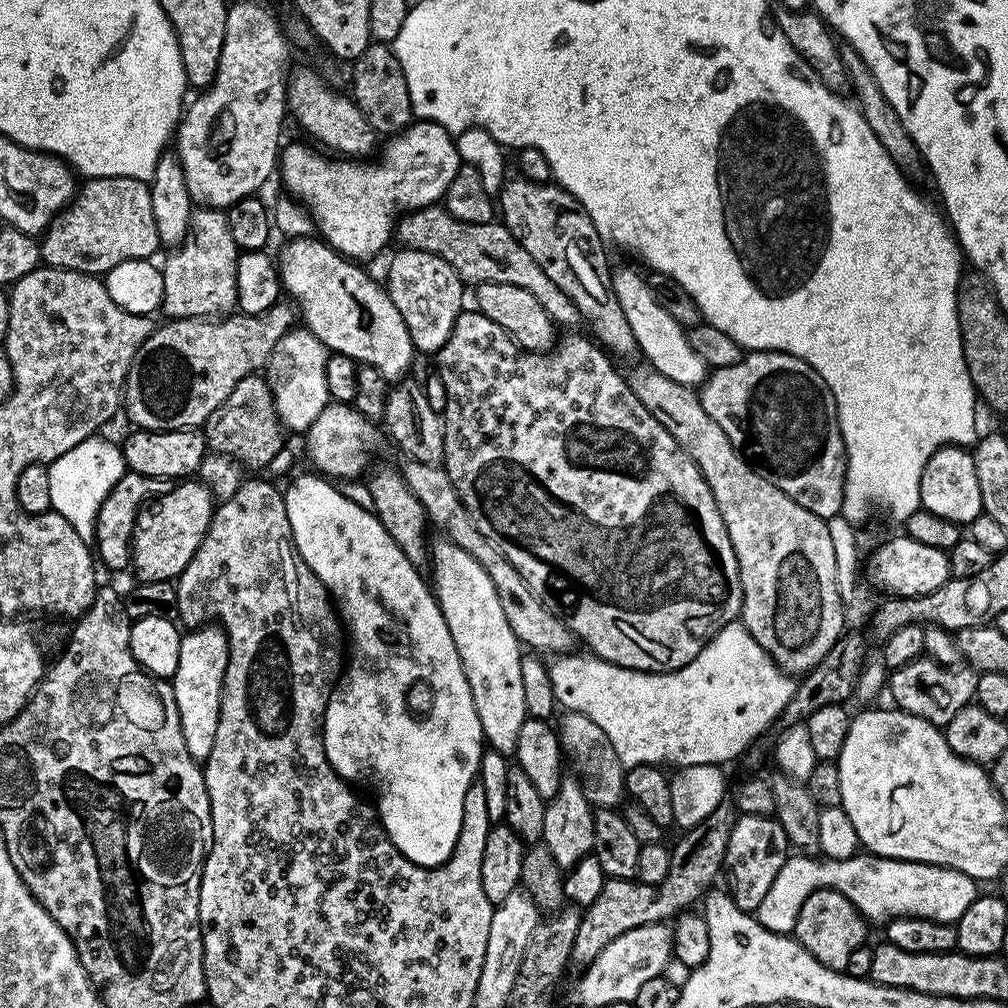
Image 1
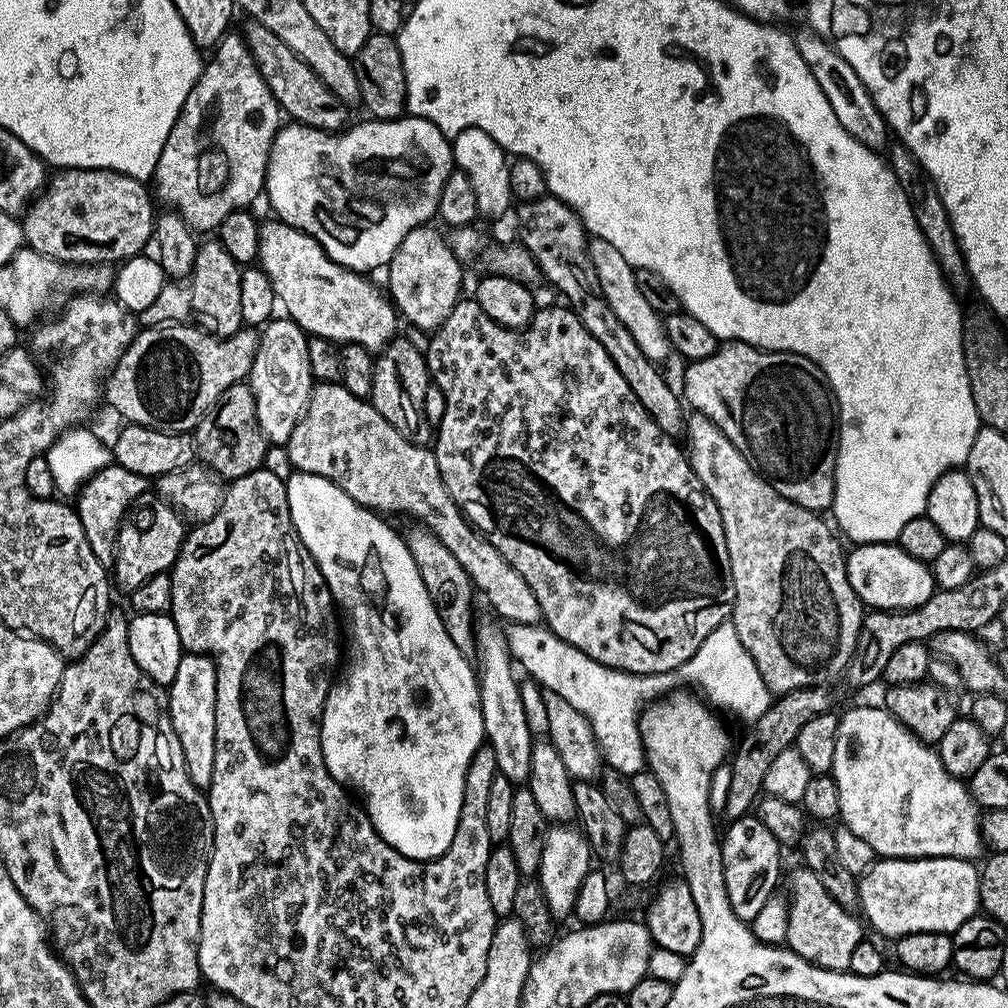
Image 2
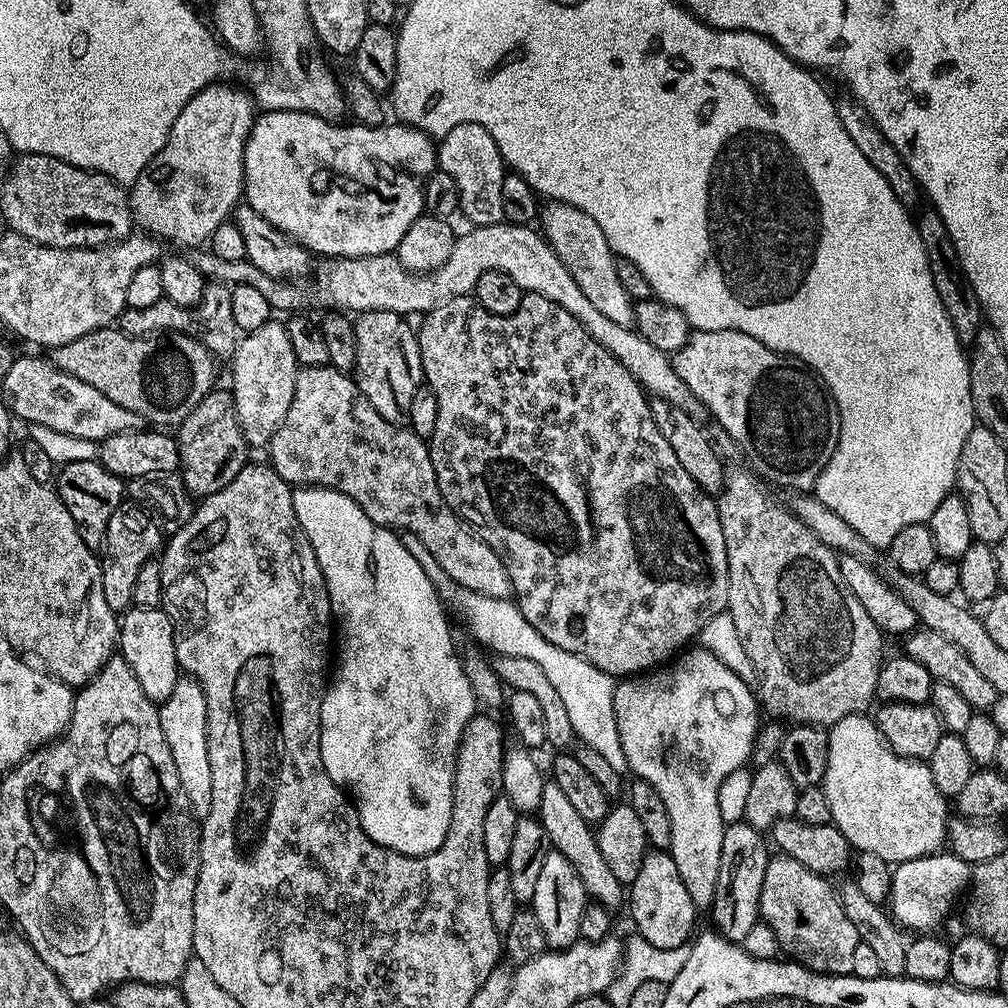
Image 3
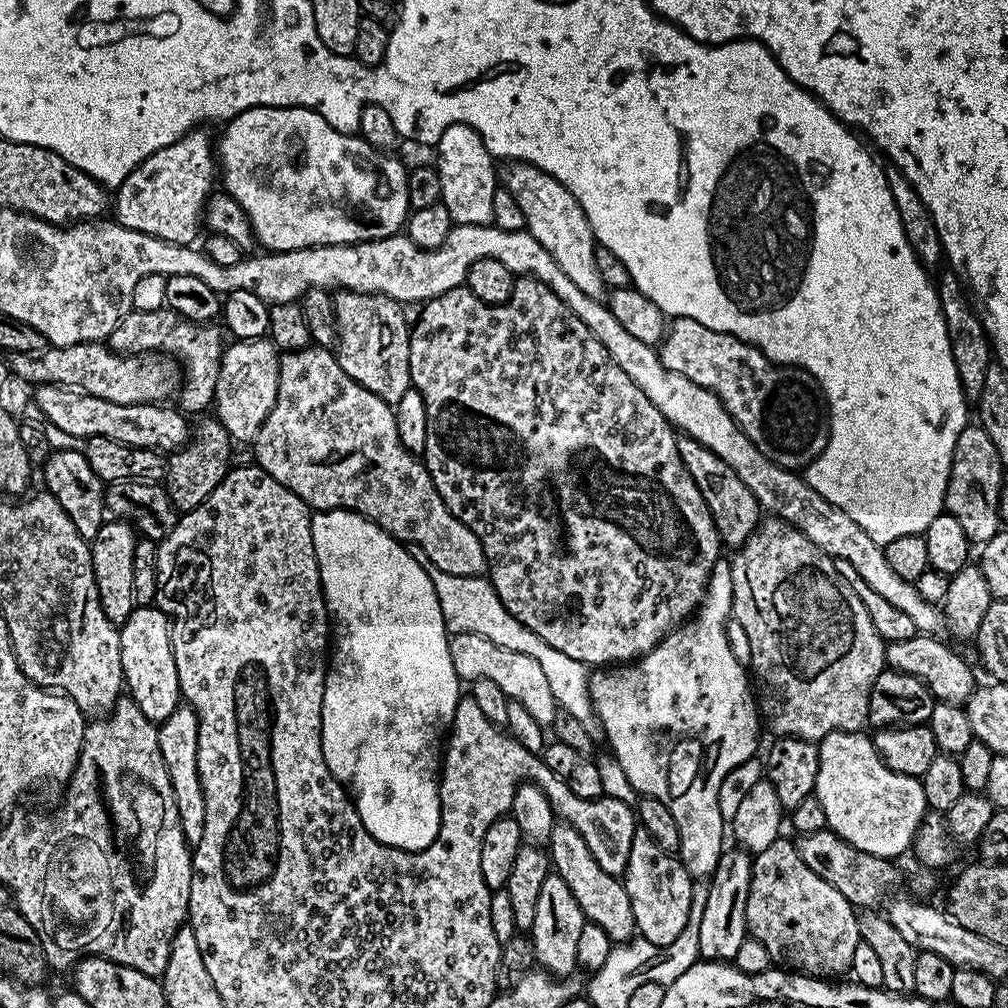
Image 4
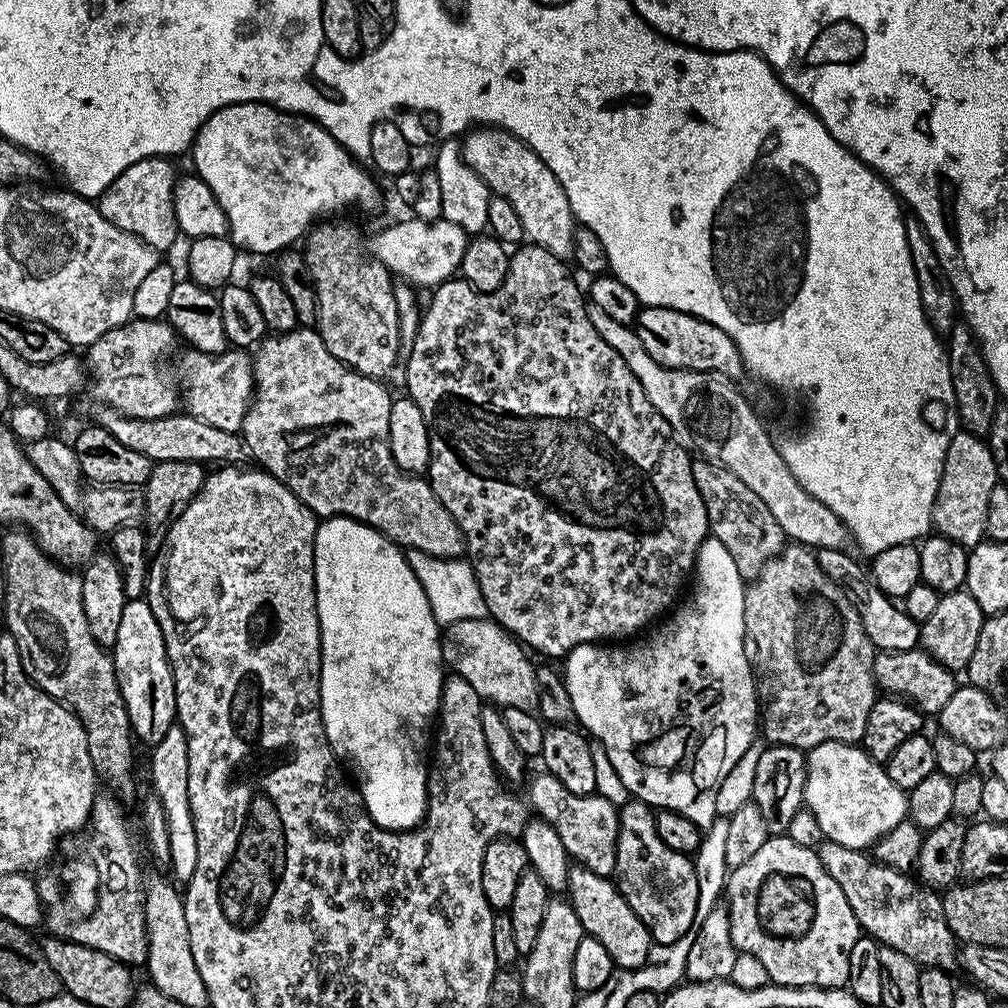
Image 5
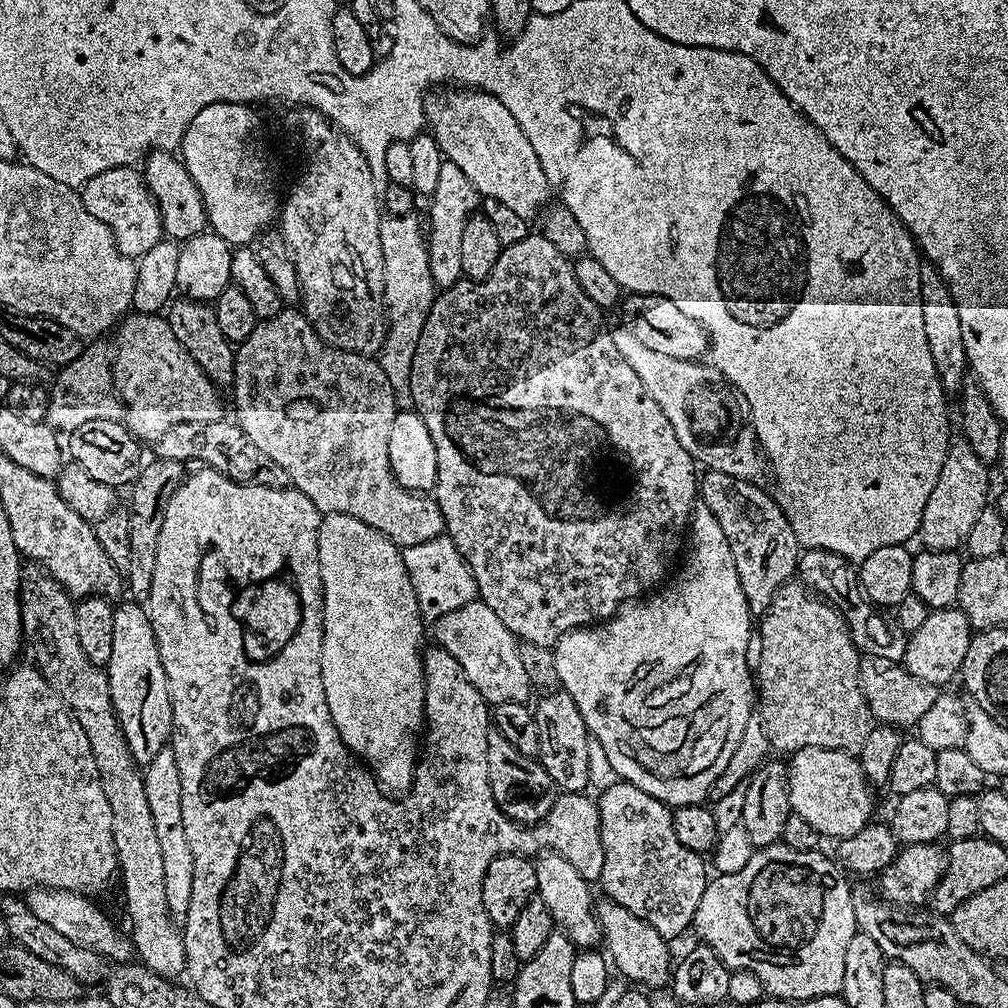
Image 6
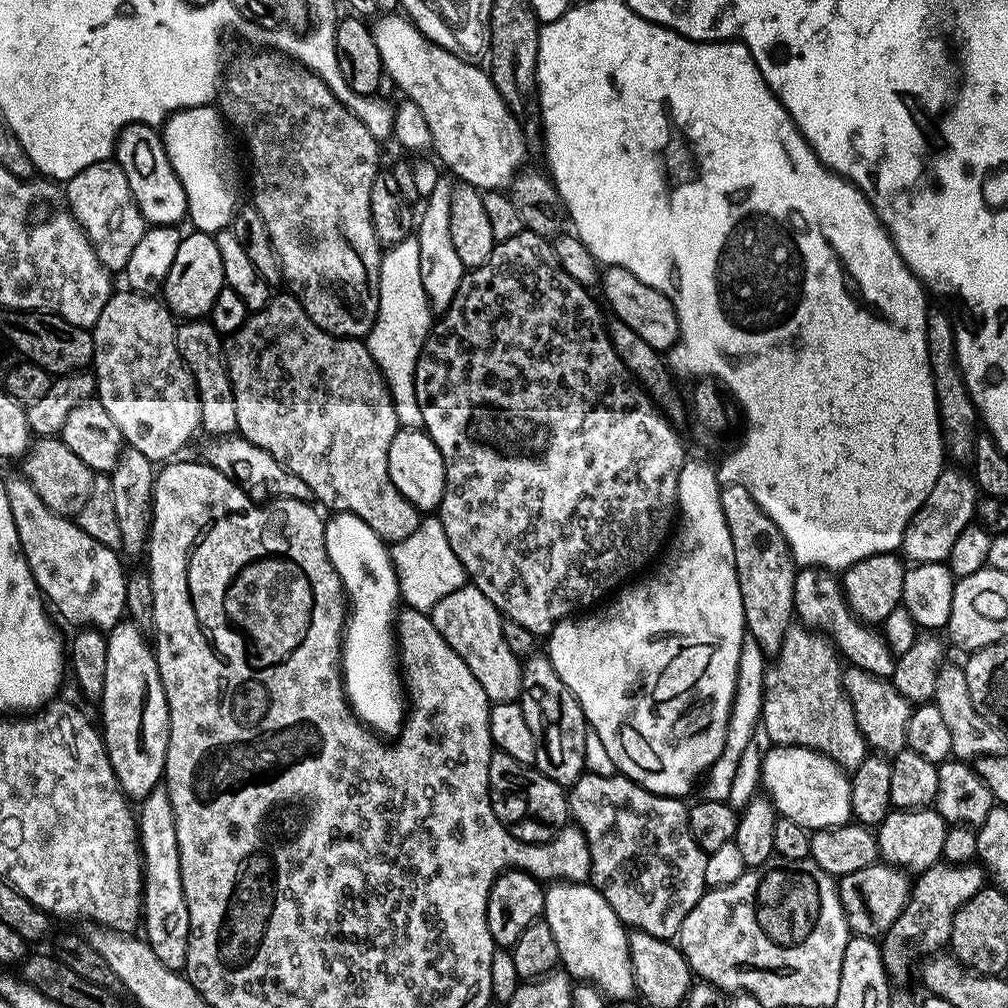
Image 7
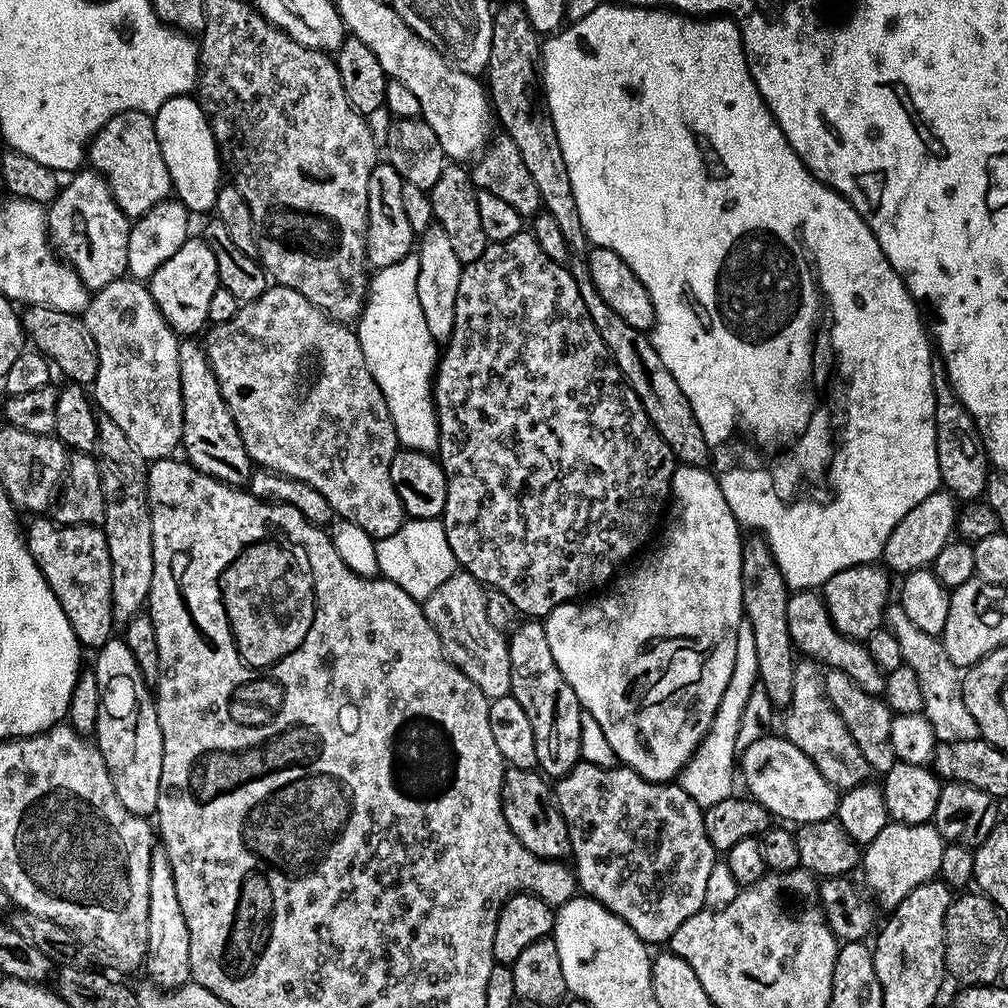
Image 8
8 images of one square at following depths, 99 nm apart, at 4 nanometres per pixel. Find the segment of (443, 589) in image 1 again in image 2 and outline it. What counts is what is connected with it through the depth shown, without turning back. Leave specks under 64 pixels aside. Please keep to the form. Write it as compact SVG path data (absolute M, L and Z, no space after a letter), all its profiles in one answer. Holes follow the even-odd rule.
M495 619L492 620L479 621L476 624L476 646L478 661L480 660L478 679L484 735L487 747L494 750L497 773L506 777L513 786L520 786L527 781L530 774L530 754L534 737L530 726L526 726L518 676L512 673L514 661L511 653L508 652L504 628Z

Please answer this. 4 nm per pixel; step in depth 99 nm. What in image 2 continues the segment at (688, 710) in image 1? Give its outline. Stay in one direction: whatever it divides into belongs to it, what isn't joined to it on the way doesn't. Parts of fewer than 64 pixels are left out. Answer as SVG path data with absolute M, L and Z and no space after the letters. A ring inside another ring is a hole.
M730 620L715 627L695 654L675 672L659 672L653 676L636 676L633 672L594 662L594 658L570 646L570 642L562 642L562 638L555 636L543 623L509 623L504 628L504 637L513 661L519 667L521 664L531 679L549 692L562 694L562 698L590 722L603 763L611 771L629 778L646 768L644 738L640 730L641 711L646 702L671 693L677 687L676 678L684 684L697 684L713 707L721 706L743 722L760 718L774 699Z

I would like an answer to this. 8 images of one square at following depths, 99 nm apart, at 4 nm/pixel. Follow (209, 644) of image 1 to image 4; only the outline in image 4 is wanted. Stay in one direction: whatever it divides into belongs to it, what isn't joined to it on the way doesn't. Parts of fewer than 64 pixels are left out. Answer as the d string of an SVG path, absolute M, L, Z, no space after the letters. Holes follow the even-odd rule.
M181 706L159 725L158 746L162 762L166 762L166 774L174 786L174 802L178 806L178 818L182 822L184 837L189 845L202 842L202 830L206 822L206 798L202 794L202 782L198 778L198 718L196 711Z

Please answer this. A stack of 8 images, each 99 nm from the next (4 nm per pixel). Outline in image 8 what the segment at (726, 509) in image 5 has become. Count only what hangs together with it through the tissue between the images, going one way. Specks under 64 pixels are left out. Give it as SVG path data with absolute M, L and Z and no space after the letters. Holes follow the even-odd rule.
M759 534L752 536L743 541L744 549L742 550L742 578L744 585L742 586L742 598L744 599L744 619L750 622L750 630L754 630L754 647L756 657L758 657L758 681L759 687L766 690L766 694L770 697L770 702L780 710L787 709L788 703L794 698L794 670L796 669L796 661L798 653L792 647L792 639L790 638L790 629L786 623L786 602L790 595L788 584L782 578L782 570L778 566L778 562L774 558L774 554L770 550L767 540Z

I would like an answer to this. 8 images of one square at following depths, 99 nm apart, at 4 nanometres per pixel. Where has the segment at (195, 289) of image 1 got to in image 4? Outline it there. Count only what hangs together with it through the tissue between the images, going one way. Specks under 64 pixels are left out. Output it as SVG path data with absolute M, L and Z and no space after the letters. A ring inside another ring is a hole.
M167 306L153 312L127 312L114 326L107 338L107 345L114 352L135 354L138 352L165 352L175 356L184 365L184 381L178 394L179 409L187 415L196 414L211 407L215 399L217 378L224 349L223 331L219 325L194 323L178 315ZM217 326L217 327L216 327Z

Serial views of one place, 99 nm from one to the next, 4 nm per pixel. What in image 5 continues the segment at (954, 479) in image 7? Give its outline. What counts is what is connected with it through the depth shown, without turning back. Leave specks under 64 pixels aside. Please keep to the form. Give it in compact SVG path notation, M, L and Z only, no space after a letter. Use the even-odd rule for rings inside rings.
M957 430L946 450L938 494L934 498L932 528L963 548L975 548L985 539L986 505L990 499L990 490L994 490L997 482L994 454L988 449L987 443L981 437Z

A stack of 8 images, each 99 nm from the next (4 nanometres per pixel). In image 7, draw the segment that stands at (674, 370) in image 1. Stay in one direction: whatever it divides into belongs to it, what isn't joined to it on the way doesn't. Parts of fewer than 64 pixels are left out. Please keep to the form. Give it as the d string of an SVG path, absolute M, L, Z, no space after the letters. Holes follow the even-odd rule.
M384 14L375 23L371 29L378 54L382 54L387 79L392 79L404 91L403 95L413 100L418 110L422 110L426 123L430 125L435 159L444 168L448 167L457 181L472 184L481 190L507 189L521 171L526 137L521 121L508 109L502 94L498 94L492 77L479 63L466 61L432 43L403 14Z

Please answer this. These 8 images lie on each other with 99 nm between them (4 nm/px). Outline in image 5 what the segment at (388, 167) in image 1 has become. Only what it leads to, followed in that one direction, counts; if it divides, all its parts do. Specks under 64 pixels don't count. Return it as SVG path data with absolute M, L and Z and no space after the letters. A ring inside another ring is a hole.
M259 100L231 104L210 114L192 141L191 156L196 167L193 168L195 175L200 176L210 190L214 190L218 206L226 210L228 236L232 243L237 249L249 248L260 256L271 257L291 249L295 240L303 241L307 237L317 221L335 217L332 215L343 208L356 207L372 212L380 204L377 177L367 167L364 169L356 161L357 157L347 152L321 124L309 120L307 116L281 112Z

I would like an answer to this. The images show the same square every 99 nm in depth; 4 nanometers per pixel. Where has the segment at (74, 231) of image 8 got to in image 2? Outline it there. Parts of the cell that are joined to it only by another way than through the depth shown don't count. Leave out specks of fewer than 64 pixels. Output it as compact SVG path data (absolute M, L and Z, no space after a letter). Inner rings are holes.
M232 35L221 38L211 53L212 61L201 67L198 82L194 82L190 94L186 94L186 102L166 138L166 146L162 146L154 177L155 199L179 214L189 228L200 234L211 228L212 231L219 229L226 214L247 209L252 206L248 204L261 199L268 151L282 127L280 103L270 94L270 86L266 86L243 35Z

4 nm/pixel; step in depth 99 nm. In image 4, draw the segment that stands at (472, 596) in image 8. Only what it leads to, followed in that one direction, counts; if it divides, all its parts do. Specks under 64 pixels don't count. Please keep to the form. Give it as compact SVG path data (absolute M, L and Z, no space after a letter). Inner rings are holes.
M463 634L453 635L448 649L453 660L463 662L468 659L462 664L462 668L463 671L464 668L468 671L469 681L481 679L498 682L498 686L502 686L502 694L506 694L509 700L517 700L522 706L526 706L526 710L533 715L534 722L550 726L557 720L558 705L554 690L550 690L550 682L546 682L546 674L542 671L542 666L534 662L534 658L494 646L494 642L483 640L480 636Z

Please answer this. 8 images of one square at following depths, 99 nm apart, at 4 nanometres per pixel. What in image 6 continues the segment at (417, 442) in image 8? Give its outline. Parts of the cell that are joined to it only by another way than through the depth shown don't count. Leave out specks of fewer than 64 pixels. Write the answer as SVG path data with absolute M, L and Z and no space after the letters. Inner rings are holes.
M385 215L380 222L380 241L384 255L384 306L386 309L386 335L378 359L401 409L412 408L410 394L410 370L422 334L422 326L432 308L438 292L437 281L432 279L428 265L428 246L422 228L416 224L404 224L401 217Z

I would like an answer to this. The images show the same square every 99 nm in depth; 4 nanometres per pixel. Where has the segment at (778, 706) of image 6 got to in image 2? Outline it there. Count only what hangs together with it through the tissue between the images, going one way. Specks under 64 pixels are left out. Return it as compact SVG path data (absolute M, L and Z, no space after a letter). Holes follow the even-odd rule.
M693 411L687 417L687 440L688 463L692 465L694 474L707 490L709 498L718 506L718 514L722 514L722 530L726 534L726 550L730 554L730 570L732 571L734 594L736 595L736 604L732 608L730 621L734 626L734 630L737 631L738 638L741 639L742 646L745 647L745 650L749 652L757 664L757 668L762 674L762 679L770 692L776 696L784 696L794 690L815 688L828 682L824 680L830 679L831 676L836 676L839 672L843 673L847 669L848 663L852 661L852 657L856 654L860 623L863 622L866 612L850 586L850 578L846 574L846 548L840 545L841 537L834 531L833 525L827 519L824 521L825 517L823 515L811 512L808 508L803 508L786 498L782 498L782 494L778 494L778 490L774 490L774 486L770 486L770 482L766 482L763 476L750 466L748 459L732 445L730 438L726 438L726 434L722 434L720 427L714 422L710 422L710 418L706 418L701 412Z

